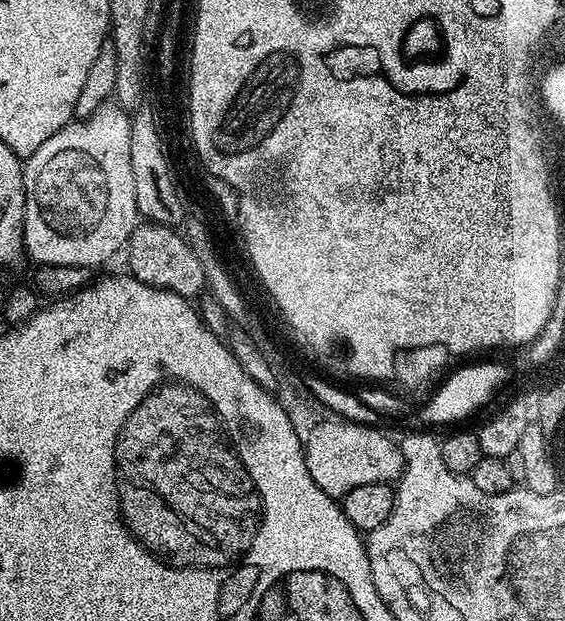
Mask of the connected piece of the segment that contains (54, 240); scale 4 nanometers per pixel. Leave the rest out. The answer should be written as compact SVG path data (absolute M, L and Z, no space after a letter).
M115 102L102 104L93 115L86 118L72 119L71 123L66 124L49 142L41 142L41 147L26 157L23 167L24 198L24 240L23 247L26 255L36 261L36 265L42 266L52 264L53 266L69 266L70 268L86 268L94 270L98 264L103 264L106 260L111 260L115 255L124 251L125 245L131 239L133 230L140 223L141 217L137 210L137 194L133 190L133 162L129 162L129 138L131 137L132 117Z

